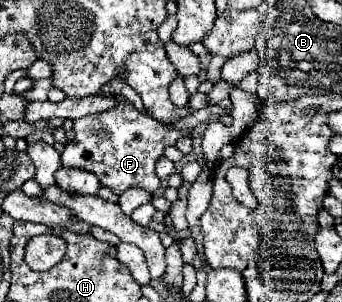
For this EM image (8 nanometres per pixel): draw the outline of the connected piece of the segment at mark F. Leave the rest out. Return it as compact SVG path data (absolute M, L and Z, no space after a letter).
M120 97L120 105L114 109L76 119L74 131L76 137L62 153L62 165L90 169L100 179L100 185L108 187L116 195L122 195L130 187L140 187L154 193L160 187L154 163L164 155L168 145L174 145L180 137L188 137L188 133L168 129L164 123L138 113L124 97Z

